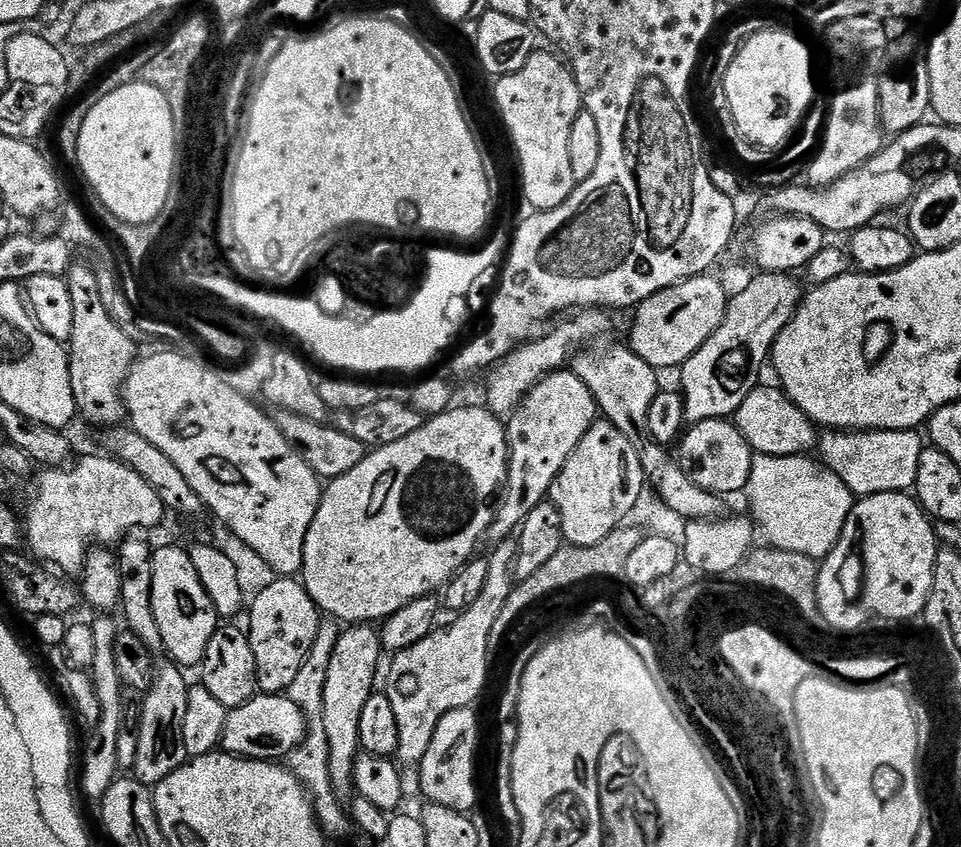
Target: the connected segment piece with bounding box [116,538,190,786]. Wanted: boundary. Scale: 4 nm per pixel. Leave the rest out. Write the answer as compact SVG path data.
M128 538L119 545L116 556L117 568L121 574L121 600L119 611L124 612L127 631L133 632L148 649L149 657L155 658L154 671L150 676L150 683L143 693L138 719L140 728L136 732L138 750L134 758L134 766L130 769L135 779L143 784L155 786L161 784L167 776L174 774L189 759L186 746L182 742L182 721L186 719L186 702L190 681L180 665L168 659L162 642L162 630L158 630L158 622L154 618L152 605L152 583L154 570L152 569L153 549L148 548L144 540Z

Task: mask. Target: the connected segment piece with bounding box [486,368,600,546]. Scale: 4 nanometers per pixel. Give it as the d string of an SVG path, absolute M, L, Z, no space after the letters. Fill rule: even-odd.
M568 368L544 376L527 392L506 422L507 482L496 501L492 525L488 528L486 540L489 545L495 546L509 539L524 523L530 510L549 499L552 484L562 466L586 431L596 423L599 412L589 387Z

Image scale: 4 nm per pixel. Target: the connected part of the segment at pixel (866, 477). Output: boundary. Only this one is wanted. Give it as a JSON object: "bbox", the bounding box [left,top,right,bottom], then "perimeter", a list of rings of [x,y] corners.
{"bbox":[818,430,926,498],"perimeter":[[[824,430],[818,436],[821,461],[846,482],[853,497],[863,498],[887,492],[908,492],[915,489],[918,458],[922,458],[926,440],[919,431],[882,430],[881,432],[845,432]]]}

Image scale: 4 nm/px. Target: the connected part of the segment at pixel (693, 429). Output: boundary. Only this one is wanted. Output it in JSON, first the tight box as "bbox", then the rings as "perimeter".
{"bbox":[679,419,754,498],"perimeter":[[[731,419],[703,420],[691,425],[683,433],[679,448],[679,466],[694,486],[721,498],[732,496],[735,492],[743,493],[747,489],[754,453]]]}

